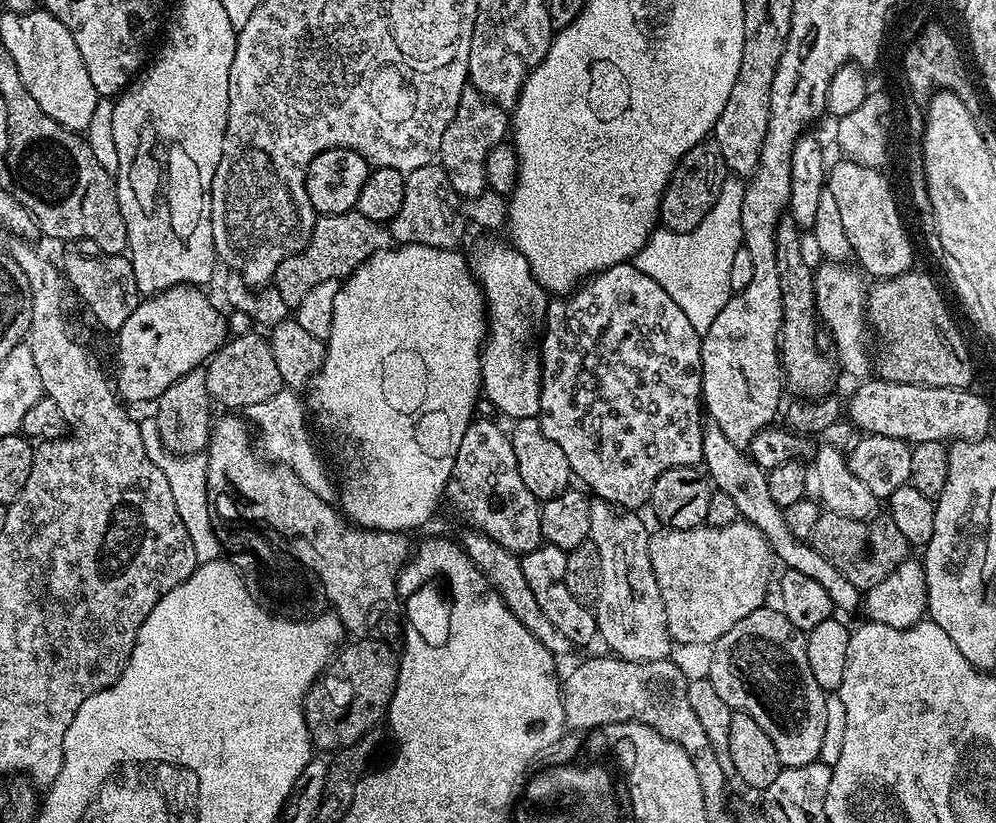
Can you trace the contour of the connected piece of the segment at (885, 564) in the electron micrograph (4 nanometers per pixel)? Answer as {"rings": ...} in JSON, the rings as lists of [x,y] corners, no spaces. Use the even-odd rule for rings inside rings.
{"rings":[[[825,511],[817,519],[810,543],[814,550],[818,550],[818,554],[822,554],[822,558],[834,562],[834,566],[838,566],[838,570],[842,570],[842,574],[846,574],[846,578],[850,578],[850,582],[854,582],[854,586],[861,590],[878,586],[878,582],[882,582],[910,556],[910,545],[906,538],[902,538],[898,526],[894,526],[894,522],[887,518],[876,518],[871,522],[851,520]]]}

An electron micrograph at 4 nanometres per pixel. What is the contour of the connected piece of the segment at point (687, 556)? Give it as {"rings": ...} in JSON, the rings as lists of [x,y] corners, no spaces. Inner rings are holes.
{"rings":[[[737,522],[725,528],[701,526],[690,530],[656,530],[649,535],[650,566],[658,584],[666,626],[673,641],[680,644],[711,646],[746,614],[765,607],[764,595],[768,592],[768,579],[772,576],[774,555],[768,542],[753,524]]]}

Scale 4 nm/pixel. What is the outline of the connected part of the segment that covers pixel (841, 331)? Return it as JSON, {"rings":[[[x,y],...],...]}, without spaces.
{"rings":[[[824,262],[815,269],[816,310],[819,323],[823,327],[824,324],[828,327],[828,332],[832,335],[833,342],[836,343],[837,353],[835,352],[835,355],[838,357],[839,367],[843,371],[845,368],[852,376],[864,378],[869,375],[868,348],[864,345],[864,328],[866,330],[865,277],[859,271],[851,272],[848,267],[849,265],[844,262]]]}

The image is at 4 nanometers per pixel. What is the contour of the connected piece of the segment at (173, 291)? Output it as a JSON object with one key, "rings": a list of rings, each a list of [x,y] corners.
{"rings":[[[179,284],[173,288],[167,288],[165,292],[158,292],[155,296],[141,299],[134,314],[126,318],[126,322],[118,330],[120,342],[116,346],[116,352],[120,355],[120,377],[114,380],[114,384],[121,401],[131,405],[130,403],[140,404],[143,400],[149,400],[149,402],[159,400],[160,395],[175,380],[201,367],[223,347],[230,336],[228,324],[204,291],[203,287],[190,284]]]}

